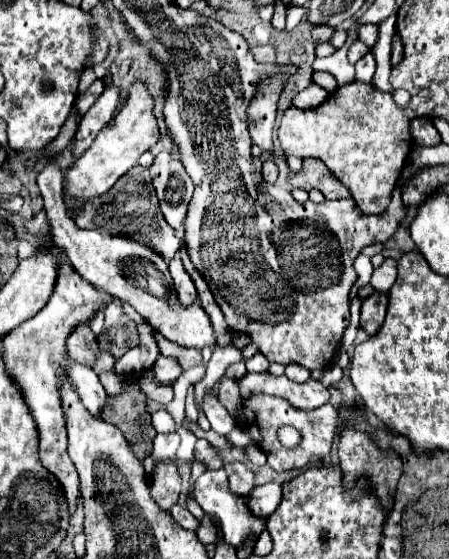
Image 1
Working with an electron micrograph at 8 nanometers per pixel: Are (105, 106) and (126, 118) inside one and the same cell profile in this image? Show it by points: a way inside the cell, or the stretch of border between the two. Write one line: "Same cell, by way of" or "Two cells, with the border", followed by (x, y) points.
Two cells, with the border (73, 159), (77, 159), (77, 157), (80, 157), (90, 148), (98, 132), (111, 123), (112, 118), (119, 112), (121, 105), (123, 105), (124, 98)

